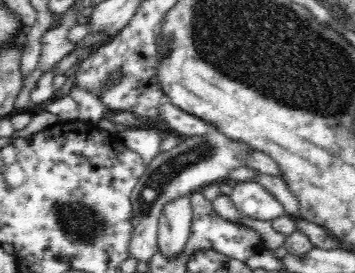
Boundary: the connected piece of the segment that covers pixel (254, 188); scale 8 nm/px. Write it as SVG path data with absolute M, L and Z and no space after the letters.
M239 182L232 188L229 198L234 202L238 211L250 219L272 221L285 215L283 205L271 192L258 182Z

